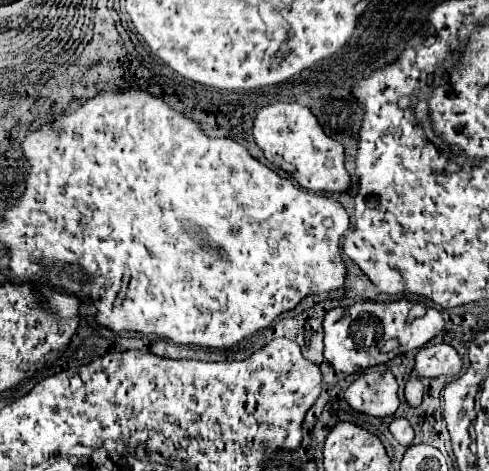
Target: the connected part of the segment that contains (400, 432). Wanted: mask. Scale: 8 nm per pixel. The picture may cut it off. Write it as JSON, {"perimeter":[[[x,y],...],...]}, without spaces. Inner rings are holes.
{"perimeter":[[[394,418],[394,422],[390,424],[390,432],[404,446],[408,446],[412,442],[412,438],[414,438],[414,430],[412,430],[412,426],[410,426],[410,422],[406,418]]]}

